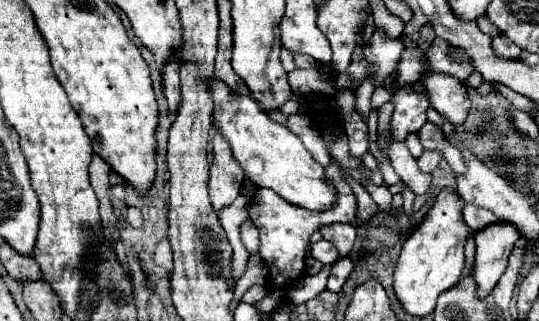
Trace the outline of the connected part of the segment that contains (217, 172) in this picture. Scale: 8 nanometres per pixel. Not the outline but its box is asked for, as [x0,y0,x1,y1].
[209,133,243,213]

